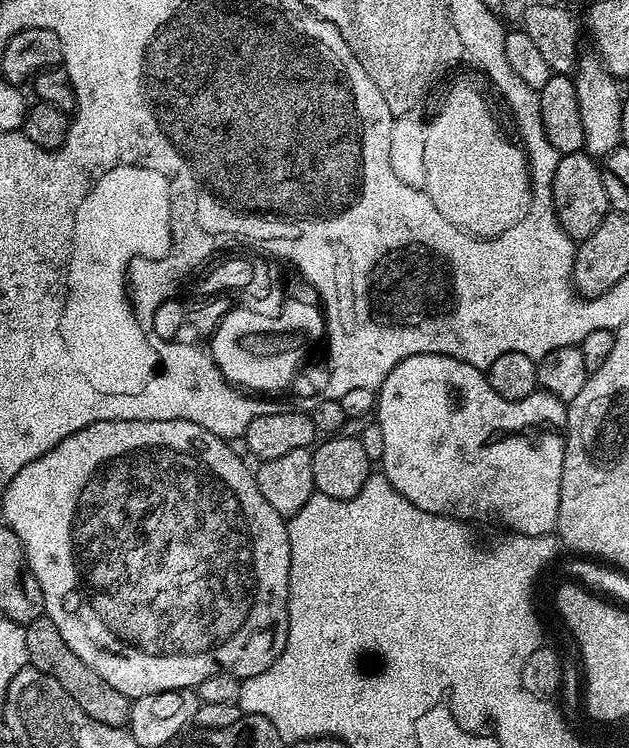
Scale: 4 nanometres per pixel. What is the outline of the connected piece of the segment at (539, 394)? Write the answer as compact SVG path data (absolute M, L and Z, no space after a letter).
M414 354L410 358L406 358L402 362L398 362L398 366L394 366L394 370L385 372L384 381L380 383L378 395L376 398L376 406L374 409L374 422L382 430L382 458L379 460L379 467L382 469L382 475L388 479L390 486L394 486L394 490L398 490L398 494L402 494L402 498L406 498L406 502L414 502L414 506L418 506L418 510L426 510L430 514L438 514L439 516L453 516L455 520L463 520L465 522L473 522L472 520L501 520L508 527L509 533L517 536L547 536L555 533L556 519L558 518L558 498L560 497L560 487L562 486L562 462L564 461L564 438L568 430L568 410L565 401L554 398L548 392L537 390L534 394L530 394L521 400L507 400L498 394L494 394L494 390L490 386L487 375L481 369L470 366L466 362L462 362L453 356L443 356L442 354Z

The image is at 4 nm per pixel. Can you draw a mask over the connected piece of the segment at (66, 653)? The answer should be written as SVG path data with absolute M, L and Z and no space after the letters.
M47 614L30 622L25 627L24 633L26 634L26 654L31 667L42 670L42 674L50 674L54 677L64 687L66 694L70 694L70 698L74 698L74 702L78 702L78 706L82 706L82 710L86 710L86 714L94 718L94 722L102 722L106 726L115 728L123 728L127 725L132 700L124 696L122 690L114 690L114 686L110 686L110 682L106 682L102 674L90 670L90 666L86 666L86 662L82 662L82 658L78 658L78 654L74 654L70 646L66 646L58 626L54 626L54 622Z

